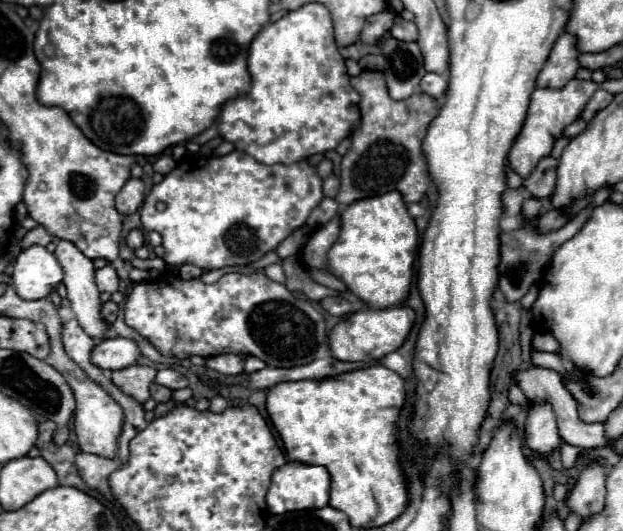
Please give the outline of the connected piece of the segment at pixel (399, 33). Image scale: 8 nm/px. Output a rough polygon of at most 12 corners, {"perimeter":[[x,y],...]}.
{"perimeter":[[397,18],[393,38],[417,40],[417,24]]}

